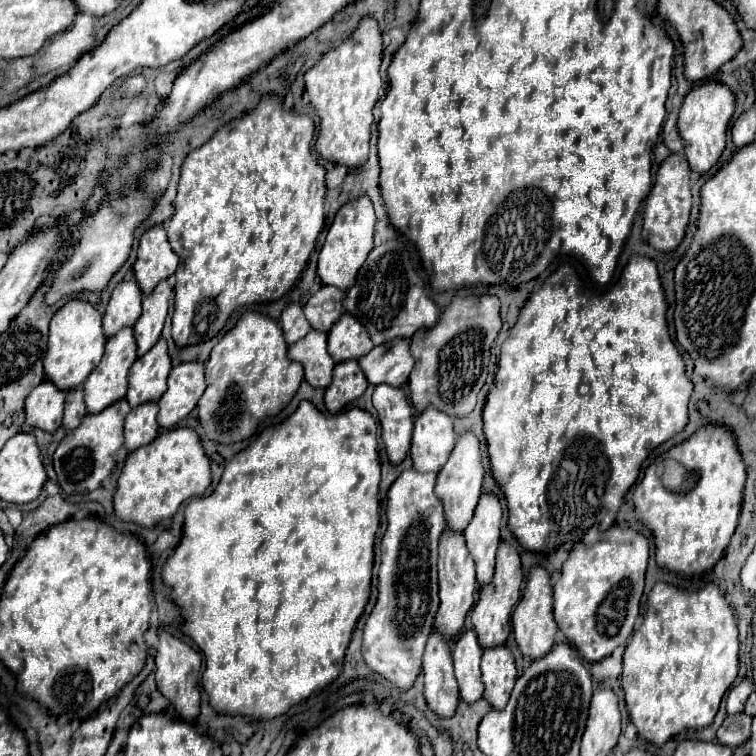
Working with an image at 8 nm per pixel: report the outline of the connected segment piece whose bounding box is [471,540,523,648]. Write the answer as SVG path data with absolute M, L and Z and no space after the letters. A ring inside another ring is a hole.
M501 542L499 550L497 550L497 566L495 566L495 576L489 584L485 584L479 590L479 600L477 604L471 608L471 624L477 632L479 644L483 648L489 646L499 646L507 640L509 636L509 618L511 612L515 608L515 604L521 598L521 582L523 582L523 568L521 568L521 558L519 552L509 544L509 542Z

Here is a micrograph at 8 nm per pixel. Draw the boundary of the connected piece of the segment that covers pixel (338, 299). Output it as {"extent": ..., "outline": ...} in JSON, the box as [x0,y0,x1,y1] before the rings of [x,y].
{"extent":[305,286,345,332],"outline":[[[321,286],[305,304],[305,316],[315,330],[329,332],[333,322],[343,314],[345,292],[335,286]]]}

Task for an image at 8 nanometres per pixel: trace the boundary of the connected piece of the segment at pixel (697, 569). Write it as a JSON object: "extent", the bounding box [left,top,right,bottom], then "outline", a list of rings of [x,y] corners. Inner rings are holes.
{"extent":[633,422,745,576],"outline":[[[707,422],[701,428],[697,428],[687,440],[661,454],[655,460],[655,464],[645,470],[645,478],[635,486],[633,504],[637,518],[643,520],[645,526],[653,532],[657,548],[655,558],[659,566],[691,576],[707,572],[717,564],[739,520],[745,476],[745,464],[733,432],[723,424],[715,422]]]}

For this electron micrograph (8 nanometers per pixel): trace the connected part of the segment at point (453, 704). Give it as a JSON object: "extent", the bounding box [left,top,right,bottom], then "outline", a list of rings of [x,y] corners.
{"extent":[423,628,459,716],"outline":[[[433,628],[427,638],[423,674],[429,708],[439,716],[453,716],[459,702],[459,686],[453,676],[451,640],[445,640],[437,628]]]}

